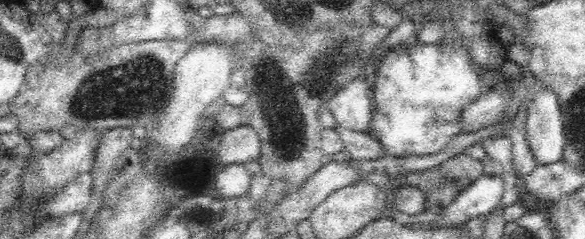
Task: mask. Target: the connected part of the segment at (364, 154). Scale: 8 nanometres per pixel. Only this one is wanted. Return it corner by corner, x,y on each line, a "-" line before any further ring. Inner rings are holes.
337,128
343,149
349,151
353,161
377,160
385,156
385,147
369,131
355,131

